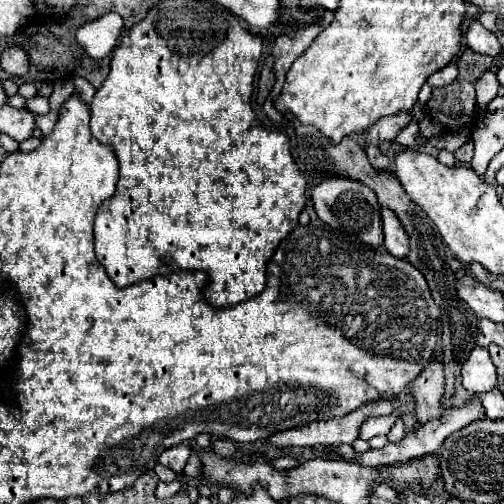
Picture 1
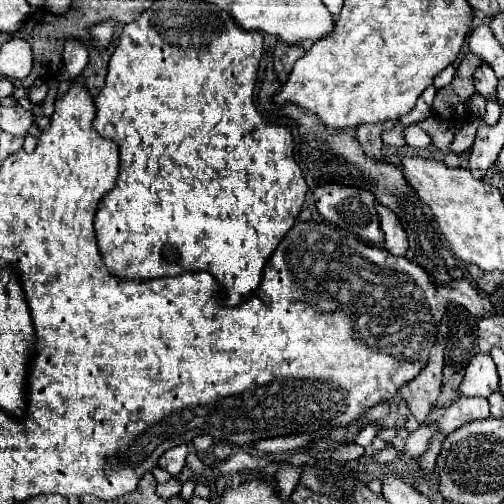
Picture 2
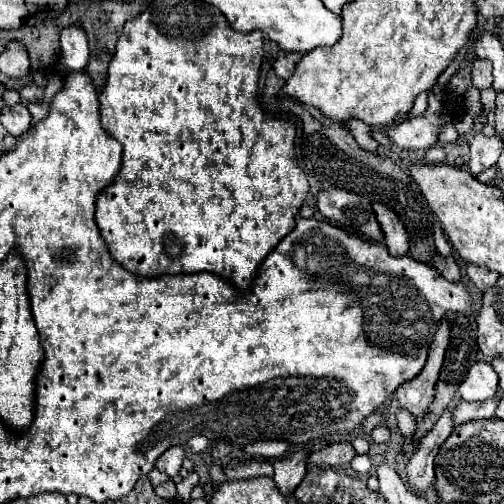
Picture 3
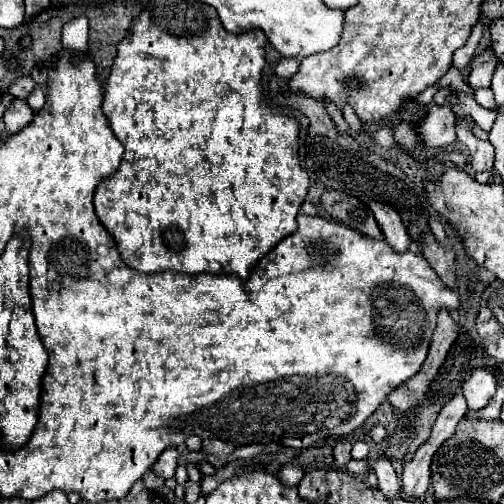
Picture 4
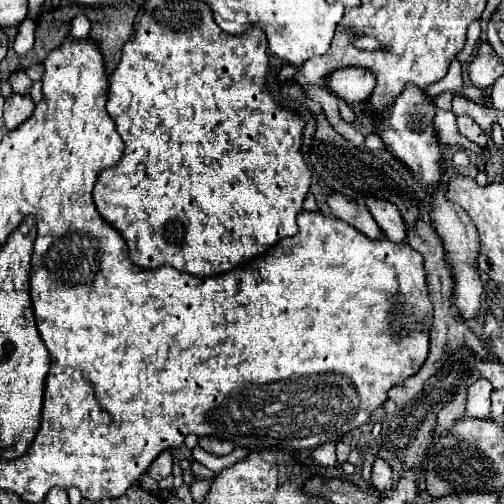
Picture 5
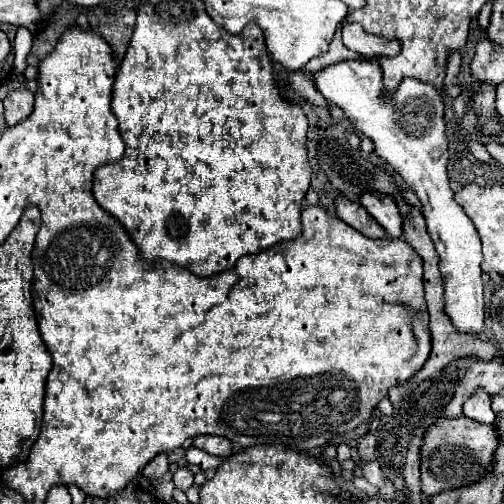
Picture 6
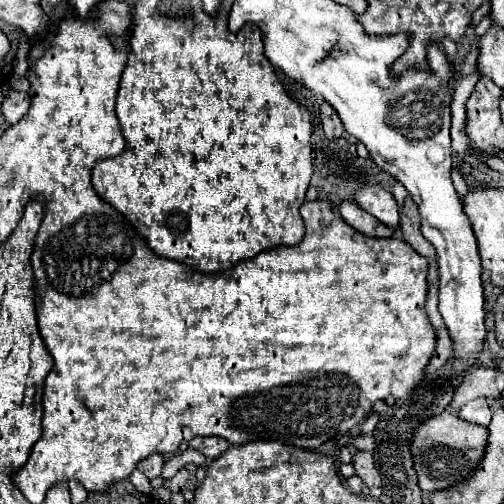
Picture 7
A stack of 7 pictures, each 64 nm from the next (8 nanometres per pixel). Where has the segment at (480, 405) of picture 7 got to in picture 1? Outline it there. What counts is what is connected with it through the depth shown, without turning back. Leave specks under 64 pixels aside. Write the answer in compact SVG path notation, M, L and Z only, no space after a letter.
M476 346L472 350L470 358L462 366L462 378L464 378L464 388L470 394L484 394L496 388L496 368L486 348Z

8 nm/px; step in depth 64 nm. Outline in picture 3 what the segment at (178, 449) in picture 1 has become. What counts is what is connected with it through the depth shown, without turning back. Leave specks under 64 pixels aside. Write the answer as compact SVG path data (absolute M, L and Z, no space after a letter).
M172 446L156 460L156 468L160 472L166 472L170 478L174 478L180 472L182 460L184 460L184 448L182 446Z

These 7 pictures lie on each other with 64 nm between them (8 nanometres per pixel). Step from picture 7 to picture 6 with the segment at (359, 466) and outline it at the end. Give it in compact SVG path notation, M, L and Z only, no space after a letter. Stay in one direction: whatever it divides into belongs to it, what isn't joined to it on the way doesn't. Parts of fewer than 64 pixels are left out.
M372 460L372 462L364 462L364 464L362 464L362 476L364 476L372 486L376 486L376 488L382 488L384 482L386 482L384 472L382 472L380 466L376 464L376 460Z

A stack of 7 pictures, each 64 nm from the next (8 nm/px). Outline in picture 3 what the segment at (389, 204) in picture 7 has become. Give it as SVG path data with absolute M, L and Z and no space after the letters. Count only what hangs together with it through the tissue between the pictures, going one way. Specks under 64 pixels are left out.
M374 202L372 210L384 232L384 242L386 242L390 254L396 254L396 256L406 254L408 252L408 232L404 228L404 224L400 222L400 218L392 212L392 208L388 208L380 202Z

